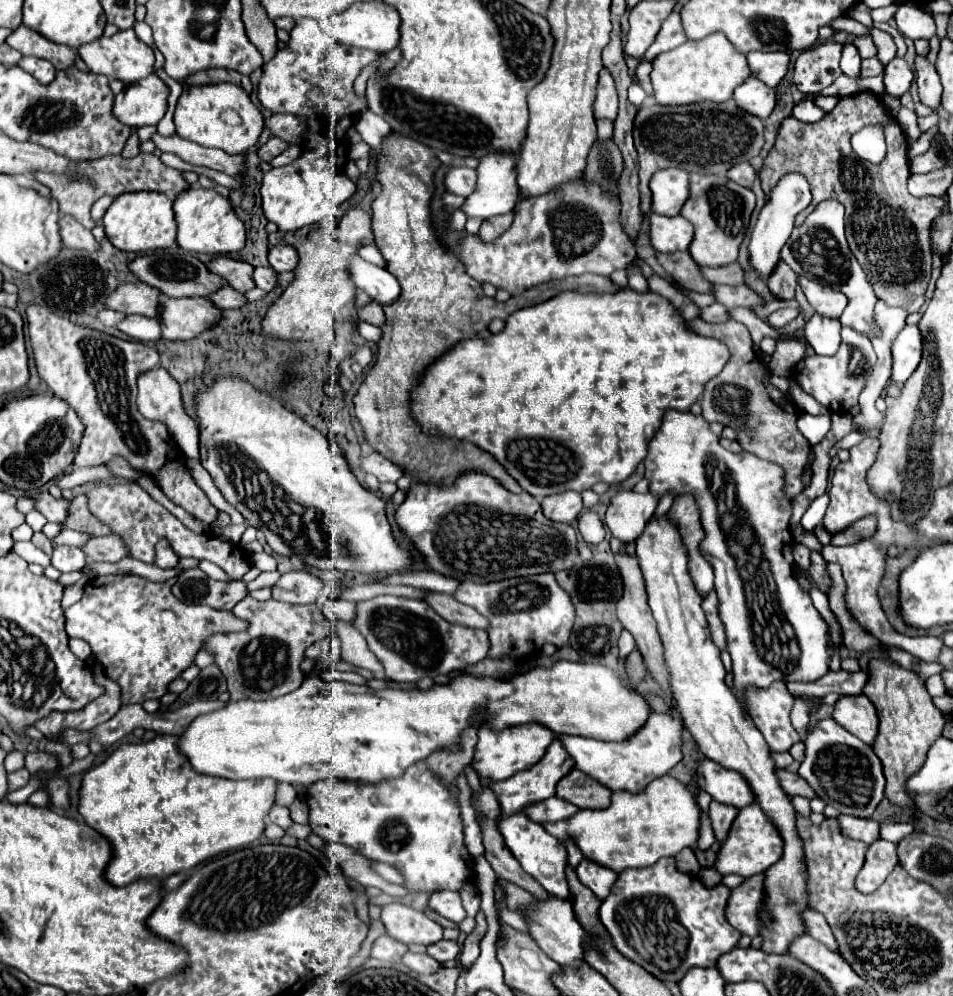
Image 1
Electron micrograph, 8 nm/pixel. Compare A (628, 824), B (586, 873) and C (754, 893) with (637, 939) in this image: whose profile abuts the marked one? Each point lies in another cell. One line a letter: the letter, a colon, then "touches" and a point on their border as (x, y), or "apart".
A: touches (648, 866)
B: touches (611, 889)
C: touches (726, 918)

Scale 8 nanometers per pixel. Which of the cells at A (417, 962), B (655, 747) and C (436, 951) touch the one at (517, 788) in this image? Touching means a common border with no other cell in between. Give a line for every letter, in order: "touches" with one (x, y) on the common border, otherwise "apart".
A: apart
B: touches (565, 750)
C: apart

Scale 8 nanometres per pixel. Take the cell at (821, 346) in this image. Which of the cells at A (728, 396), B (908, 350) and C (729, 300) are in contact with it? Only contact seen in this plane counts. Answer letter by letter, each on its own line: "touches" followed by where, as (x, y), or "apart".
A: apart
B: apart
C: apart

